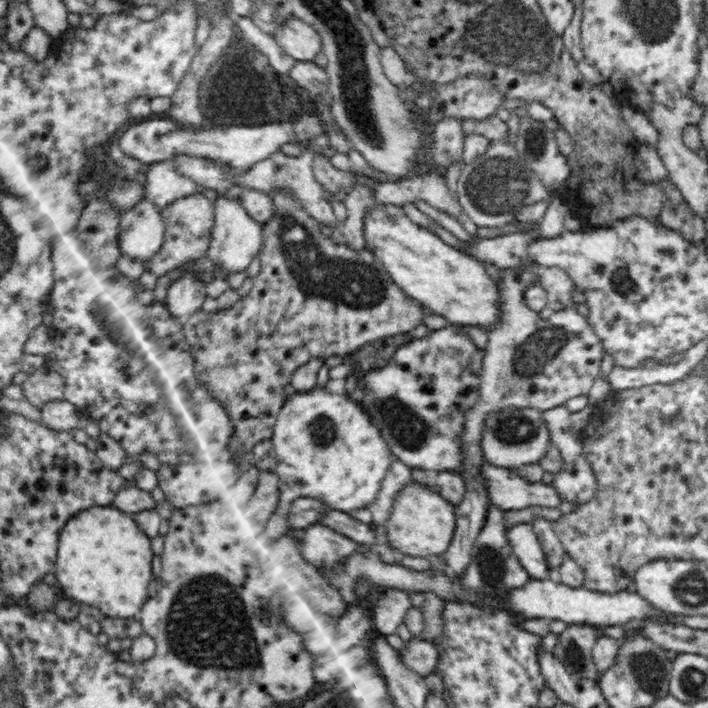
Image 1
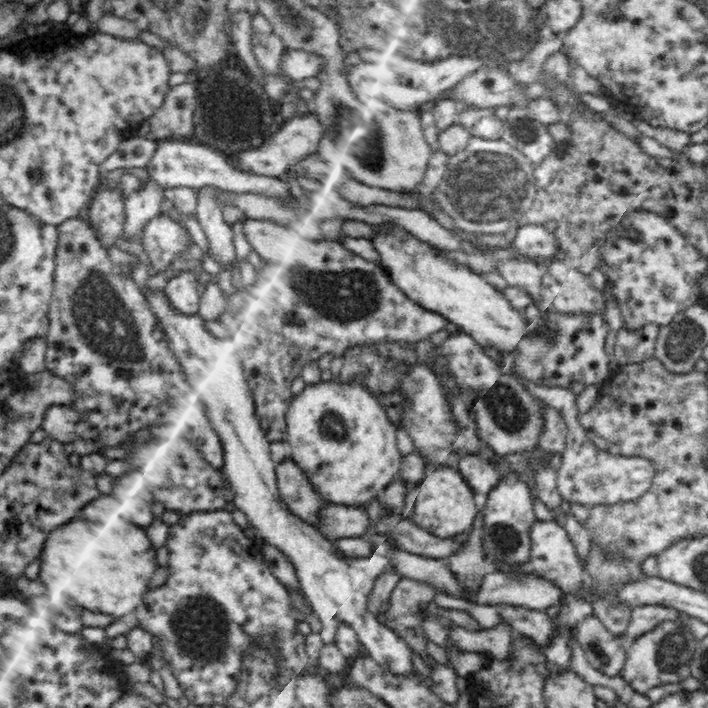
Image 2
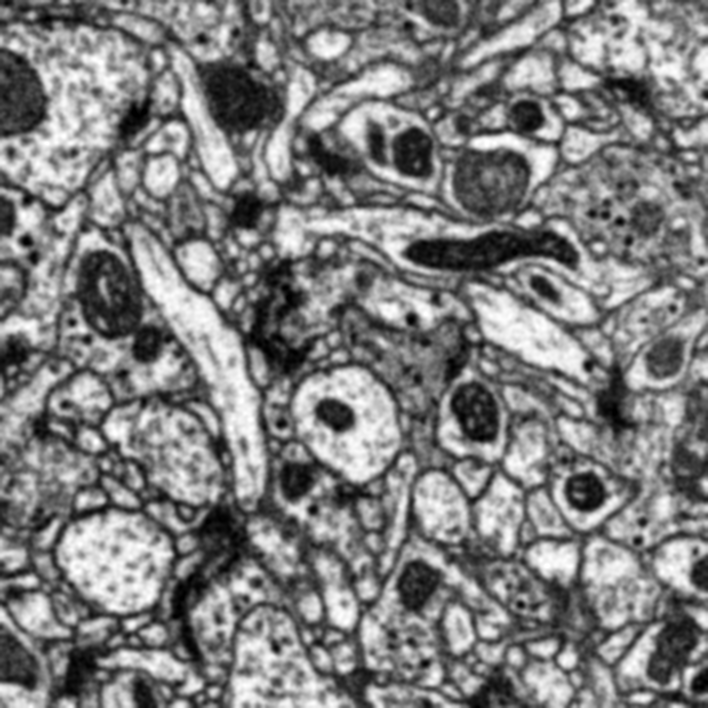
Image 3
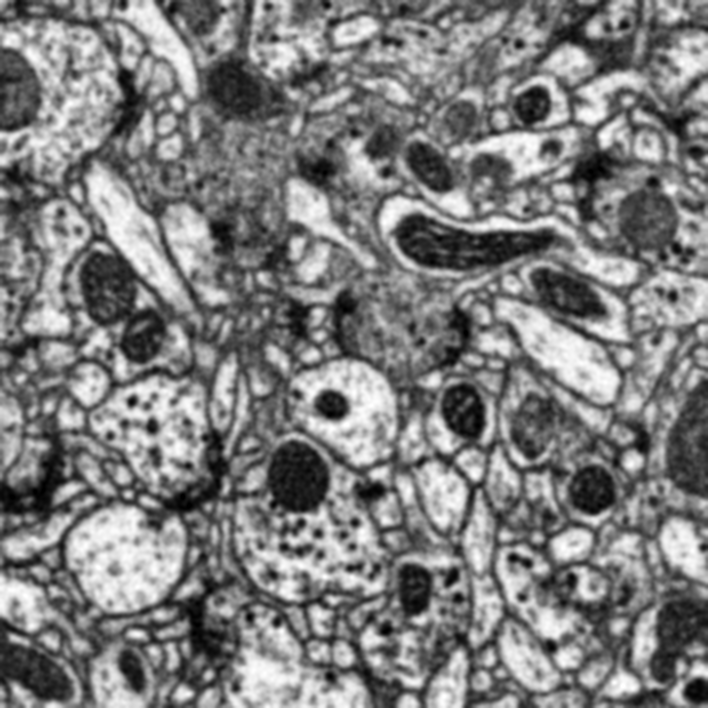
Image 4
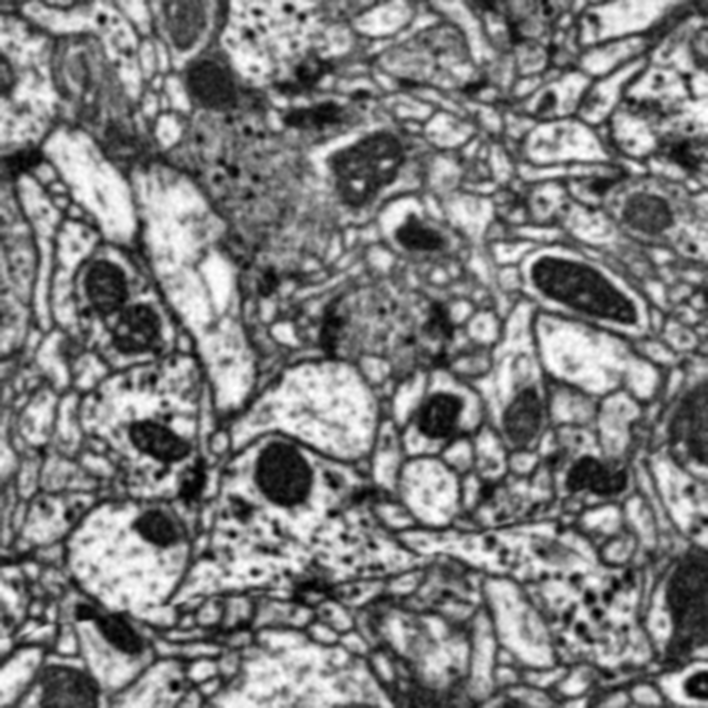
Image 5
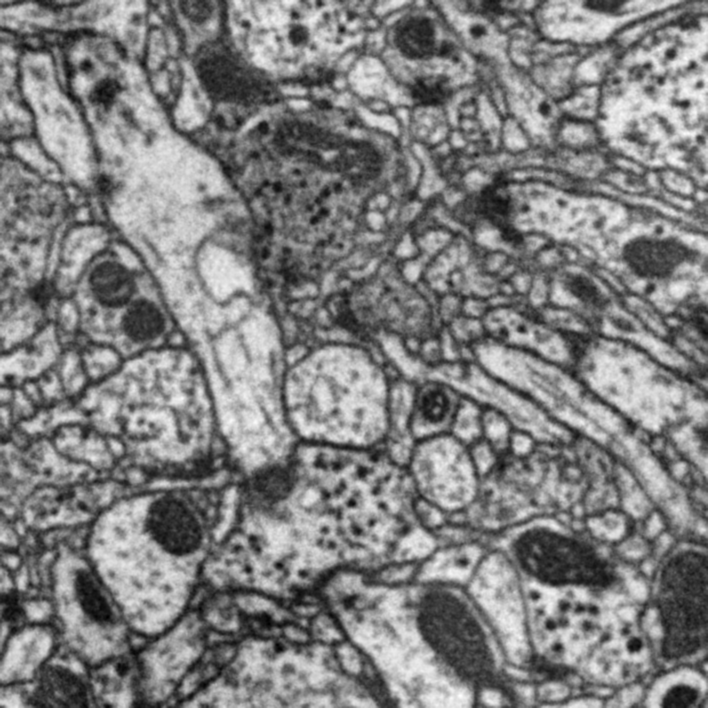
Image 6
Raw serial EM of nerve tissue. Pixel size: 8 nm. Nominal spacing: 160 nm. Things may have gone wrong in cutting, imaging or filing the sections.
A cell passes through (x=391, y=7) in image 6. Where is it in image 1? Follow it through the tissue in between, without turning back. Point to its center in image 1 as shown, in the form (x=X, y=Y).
(x=300, y=41)

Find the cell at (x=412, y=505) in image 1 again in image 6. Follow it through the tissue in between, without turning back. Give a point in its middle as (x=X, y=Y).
(x=451, y=482)

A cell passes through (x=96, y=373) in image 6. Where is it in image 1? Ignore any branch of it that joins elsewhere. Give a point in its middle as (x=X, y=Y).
(x=61, y=416)

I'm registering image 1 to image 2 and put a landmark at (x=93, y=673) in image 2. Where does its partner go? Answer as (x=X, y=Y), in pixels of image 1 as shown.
(x=109, y=676)

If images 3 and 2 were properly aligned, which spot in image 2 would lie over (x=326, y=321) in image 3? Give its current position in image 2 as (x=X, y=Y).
(x=322, y=324)

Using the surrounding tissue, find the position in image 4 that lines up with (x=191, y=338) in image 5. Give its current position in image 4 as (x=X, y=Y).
(x=200, y=334)

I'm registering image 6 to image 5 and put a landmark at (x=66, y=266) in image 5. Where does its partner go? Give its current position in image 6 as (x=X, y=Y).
(x=65, y=264)

